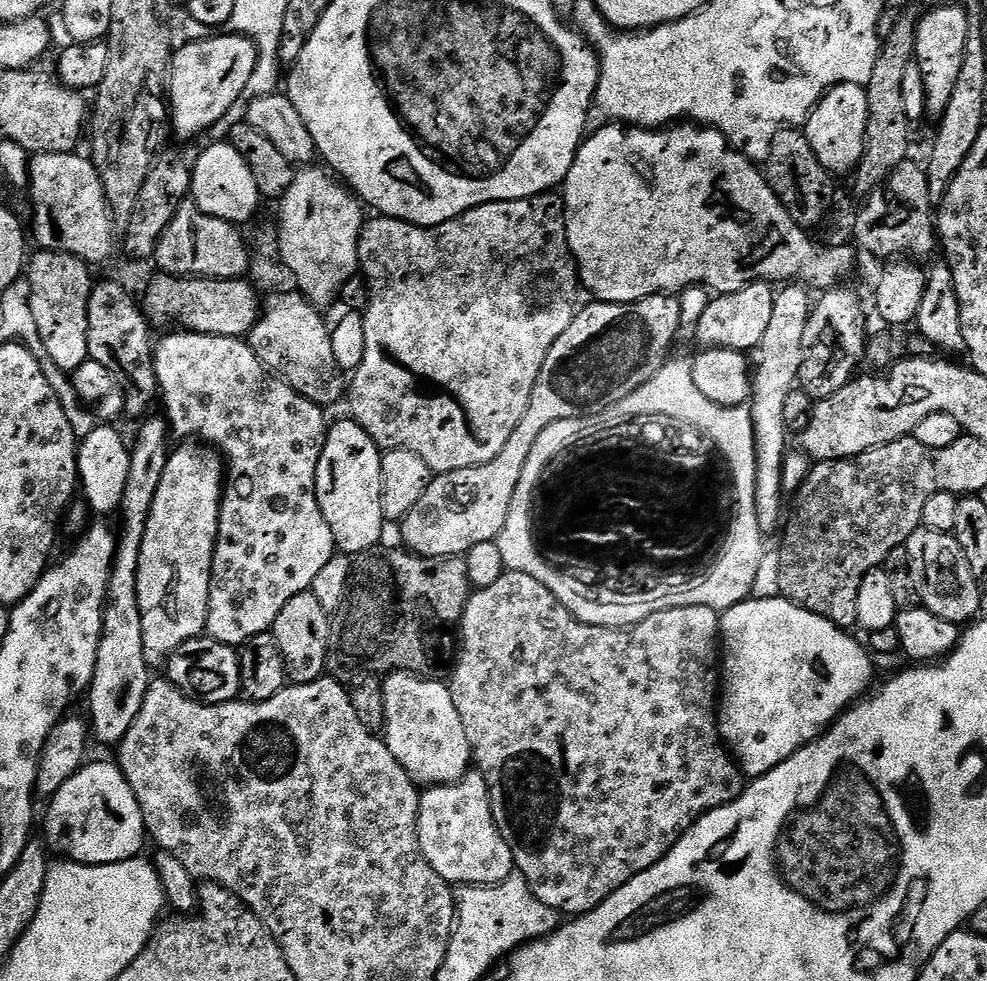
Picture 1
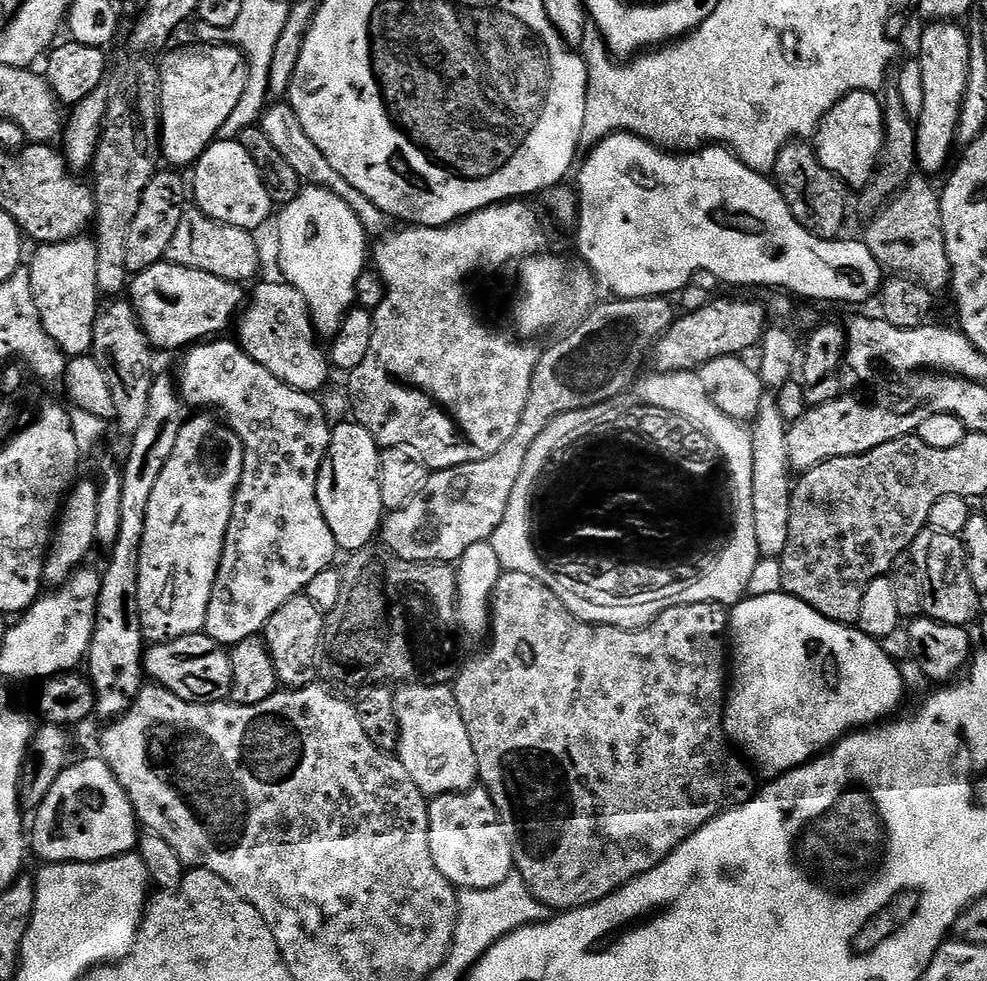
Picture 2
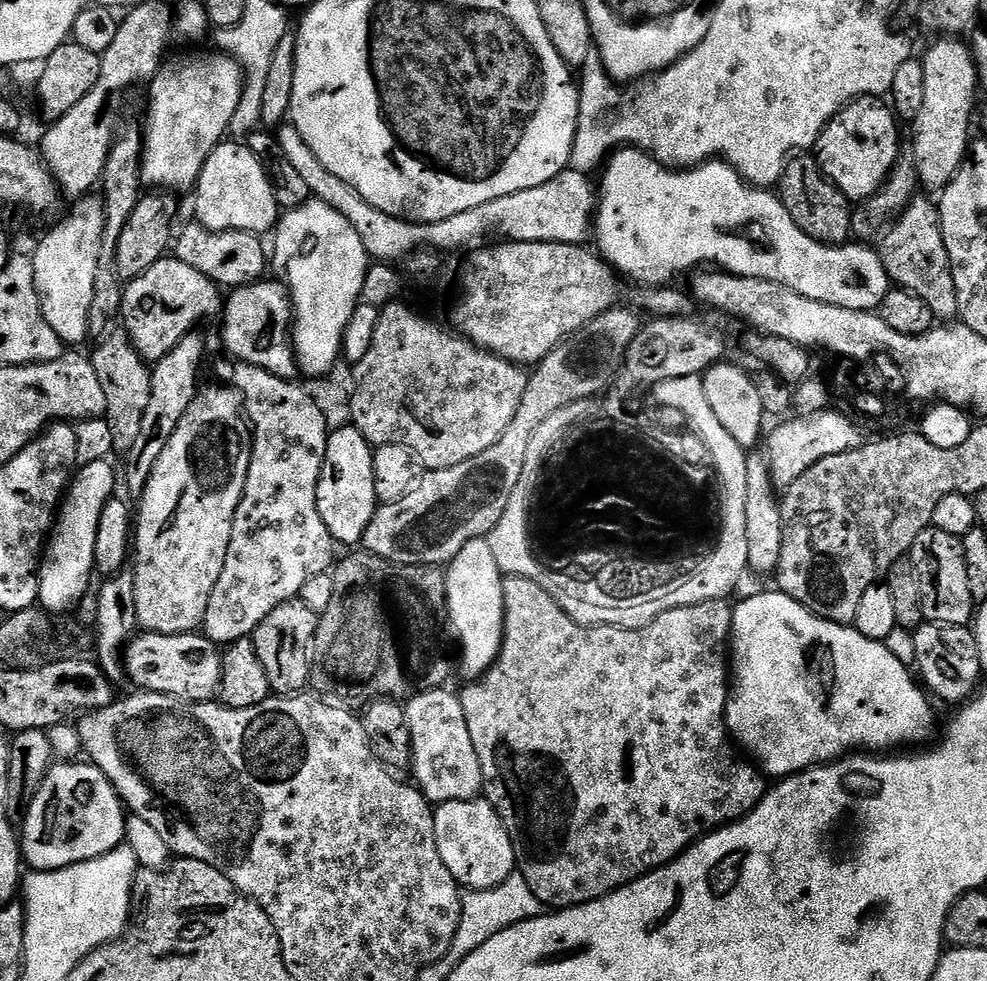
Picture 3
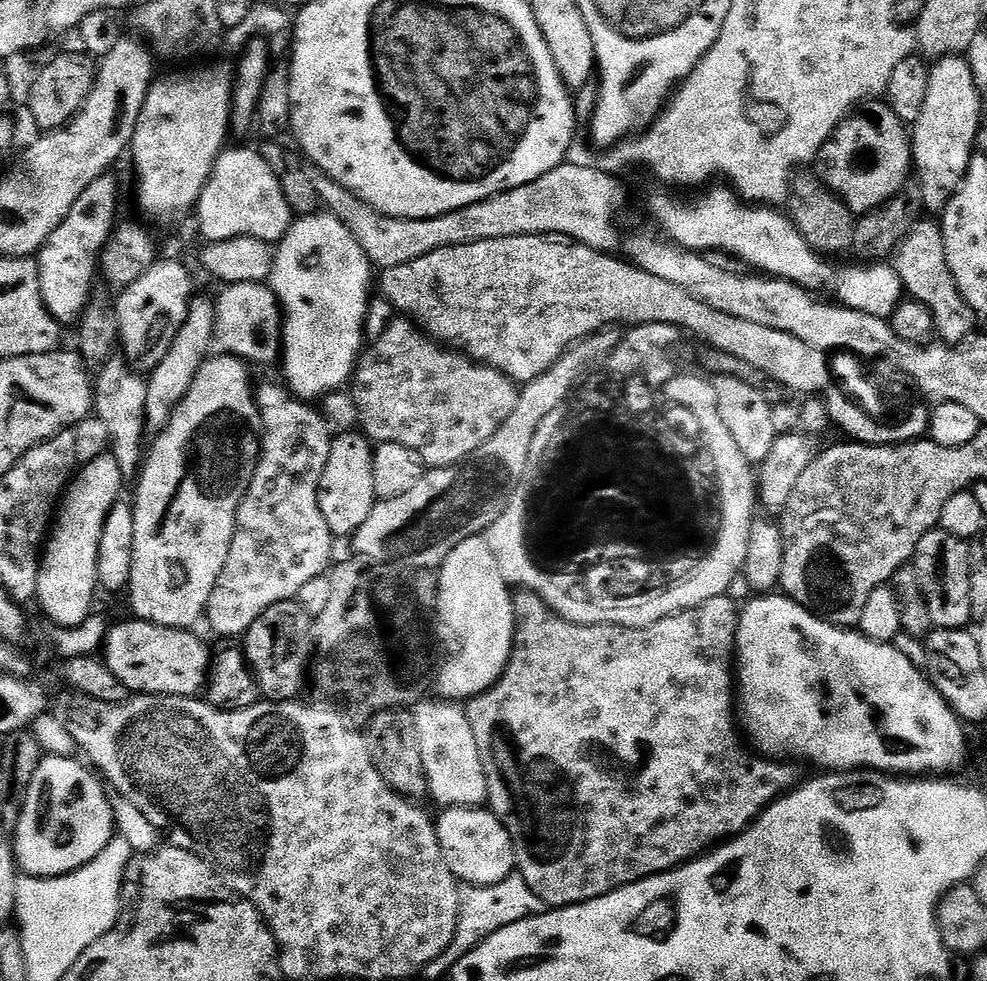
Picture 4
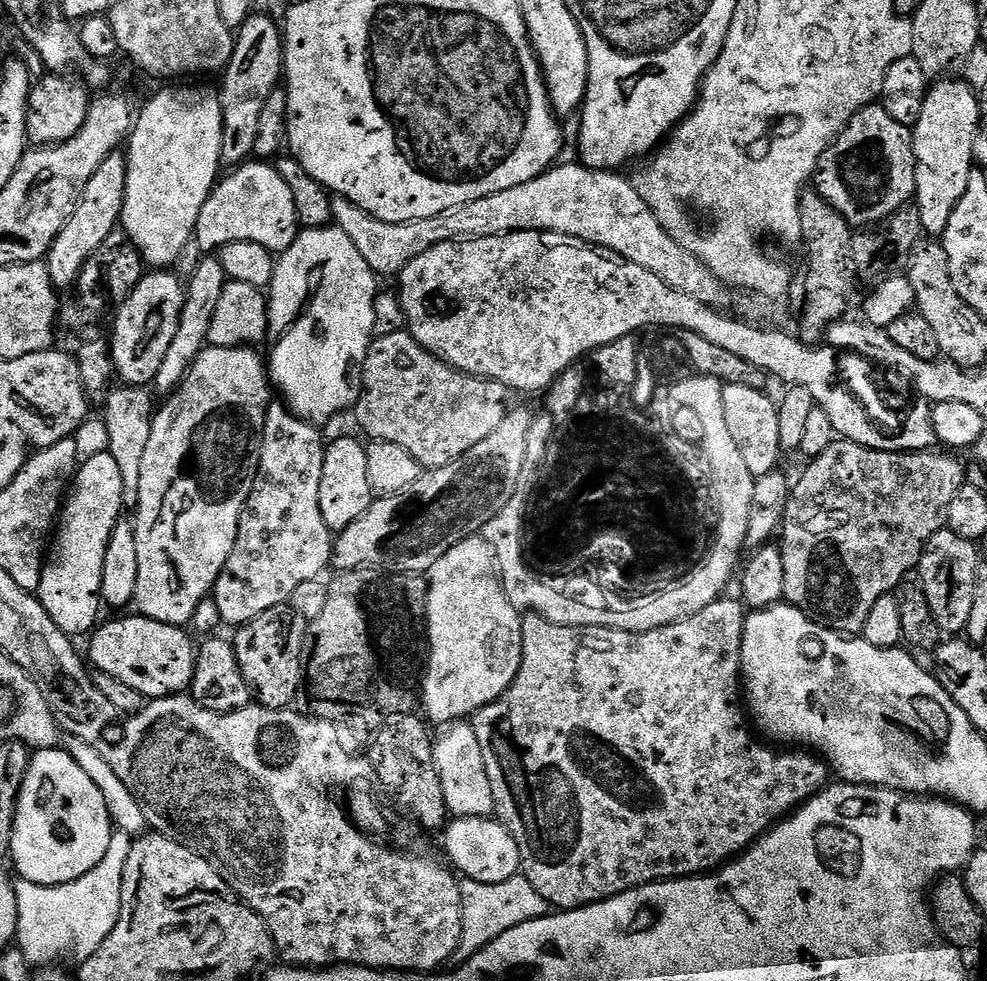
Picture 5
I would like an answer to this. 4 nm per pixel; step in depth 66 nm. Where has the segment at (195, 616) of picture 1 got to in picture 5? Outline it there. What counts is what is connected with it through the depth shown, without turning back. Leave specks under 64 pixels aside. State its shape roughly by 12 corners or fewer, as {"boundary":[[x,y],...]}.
{"boundary":[[205,347],[155,409],[137,613],[188,626],[234,550],[270,376]]}

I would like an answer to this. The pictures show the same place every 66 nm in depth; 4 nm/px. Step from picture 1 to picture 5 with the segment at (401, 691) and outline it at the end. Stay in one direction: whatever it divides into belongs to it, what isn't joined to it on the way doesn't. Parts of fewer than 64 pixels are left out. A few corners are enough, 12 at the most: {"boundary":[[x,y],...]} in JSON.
{"boundary":[[471,723],[443,729],[434,766],[453,817],[495,813]]}

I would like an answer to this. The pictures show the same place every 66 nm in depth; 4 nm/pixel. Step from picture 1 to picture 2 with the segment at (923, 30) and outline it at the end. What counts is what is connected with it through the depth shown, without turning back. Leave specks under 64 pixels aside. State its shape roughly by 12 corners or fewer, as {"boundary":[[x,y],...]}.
{"boundary":[[932,22],[920,36],[916,162],[953,159],[970,74],[967,31]]}

